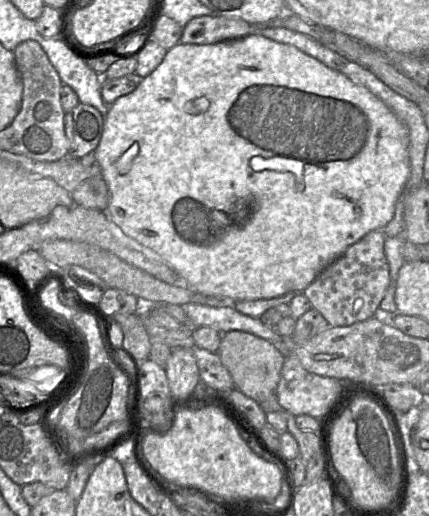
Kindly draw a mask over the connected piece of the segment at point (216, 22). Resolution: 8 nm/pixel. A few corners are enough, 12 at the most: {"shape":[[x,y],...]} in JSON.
{"shape":[[198,16],[179,43],[214,44],[242,38],[255,26],[239,18]]}

